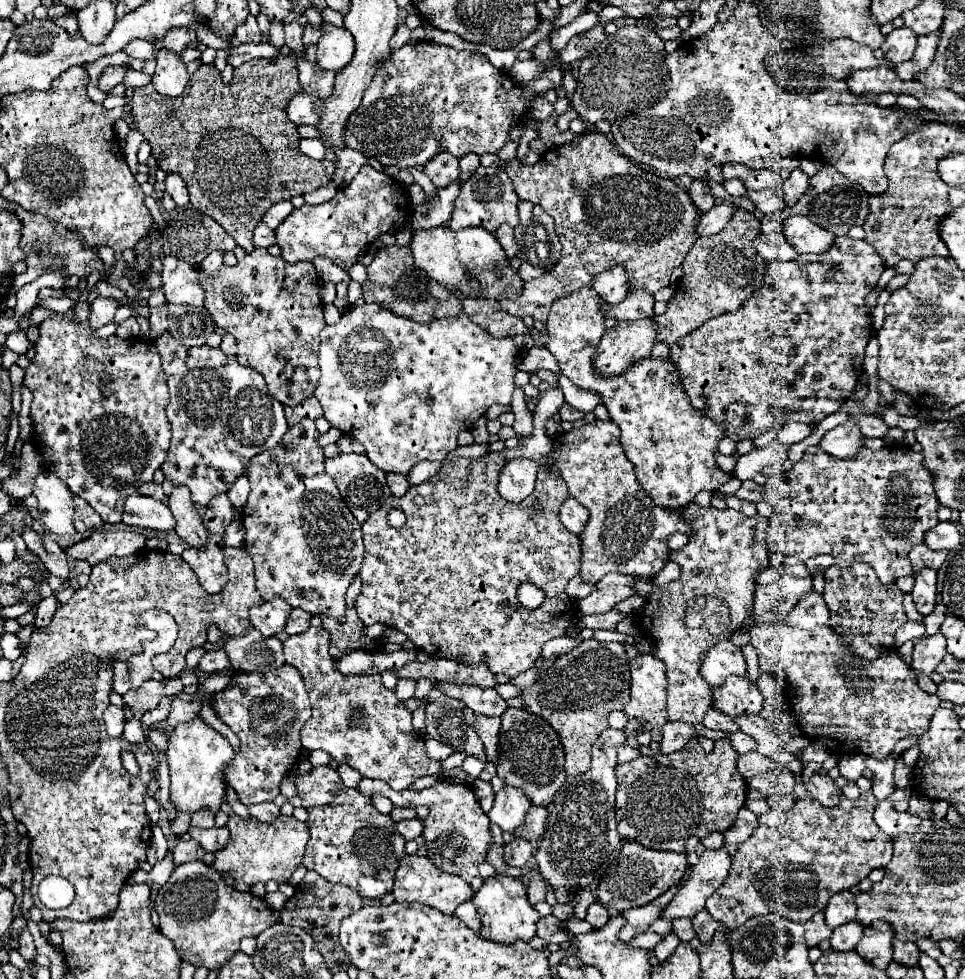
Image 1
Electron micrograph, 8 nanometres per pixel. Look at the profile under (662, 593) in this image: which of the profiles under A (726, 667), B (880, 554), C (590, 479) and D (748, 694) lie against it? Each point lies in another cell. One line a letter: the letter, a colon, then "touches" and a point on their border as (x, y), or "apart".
A: touches (714, 643)
B: touches (766, 543)
C: touches (690, 524)
D: touches (710, 697)

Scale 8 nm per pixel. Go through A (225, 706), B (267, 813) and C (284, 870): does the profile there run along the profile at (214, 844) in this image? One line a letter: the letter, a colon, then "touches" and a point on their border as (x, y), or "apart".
A: apart
B: apart
C: touches (227, 840)

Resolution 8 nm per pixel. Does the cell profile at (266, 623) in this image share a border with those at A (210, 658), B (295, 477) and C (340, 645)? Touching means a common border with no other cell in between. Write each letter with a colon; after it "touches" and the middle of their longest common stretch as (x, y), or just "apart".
A: apart
B: touches (281, 597)
C: apart

